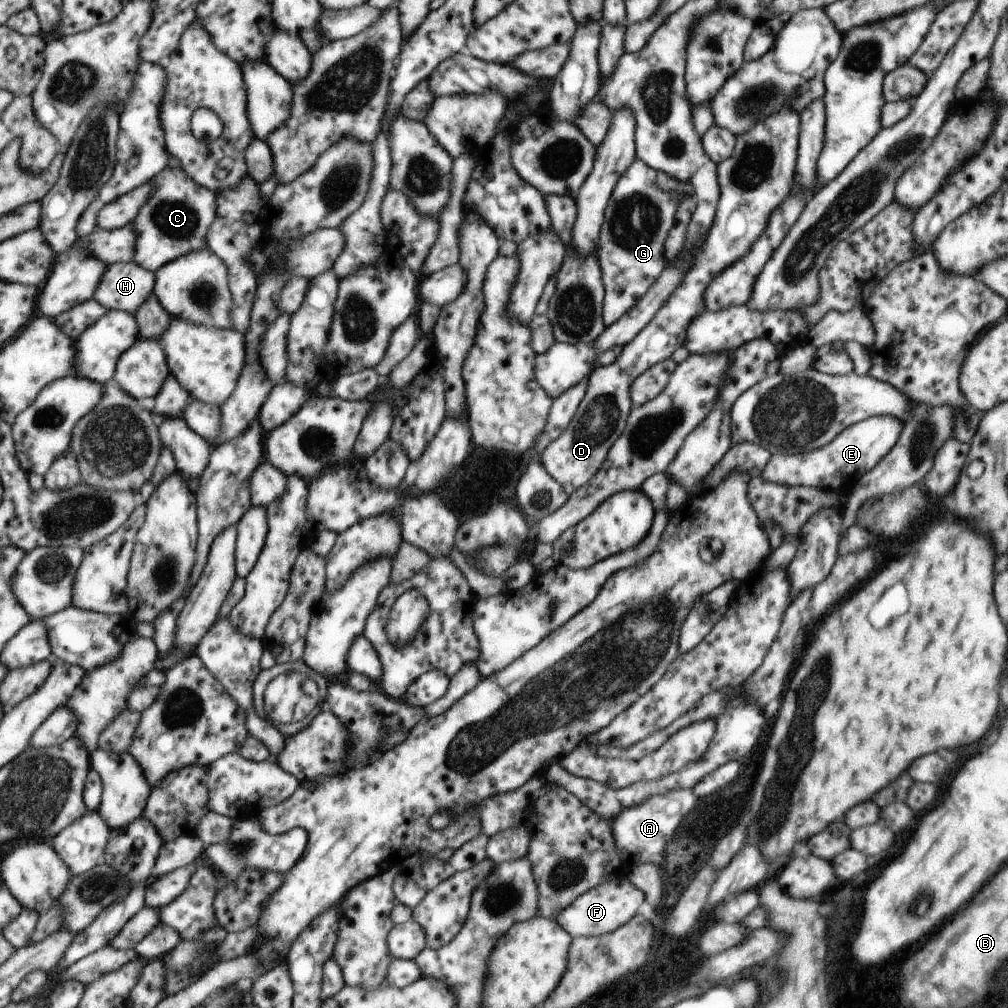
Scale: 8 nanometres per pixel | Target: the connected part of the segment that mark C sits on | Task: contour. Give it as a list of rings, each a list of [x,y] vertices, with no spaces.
[[[173,159],[150,182],[153,184],[152,194],[146,204],[142,206],[140,214],[133,220],[133,225],[137,230],[134,262],[141,265],[142,268],[150,269],[156,273],[159,268],[176,260],[179,256],[187,255],[207,246],[209,228],[213,226],[214,220],[217,219],[218,196],[215,192],[206,188],[205,185],[199,185],[197,181],[188,176],[184,168]]]

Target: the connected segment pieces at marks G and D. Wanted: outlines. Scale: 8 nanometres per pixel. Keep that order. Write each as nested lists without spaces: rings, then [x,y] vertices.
[[[635,159],[615,184],[605,208],[604,224],[596,250],[605,288],[603,321],[606,326],[621,319],[646,294],[667,265],[664,241],[674,226],[683,194],[663,189],[657,183],[657,176],[658,172],[653,168]]]
[[[783,107],[777,113],[767,117],[765,121],[756,123],[755,127],[747,133],[740,135],[735,142],[732,156],[717,165],[717,181],[721,197],[707,239],[701,246],[701,250],[694,256],[691,269],[686,273],[684,280],[671,294],[666,304],[662,305],[656,316],[648,323],[648,326],[645,326],[628,344],[623,346],[622,352],[616,357],[616,360],[612,364],[594,368],[588,378],[585,397],[576,409],[570,424],[540,454],[541,463],[546,467],[550,476],[553,476],[554,480],[562,485],[568,496],[588,483],[598,472],[608,451],[626,428],[628,415],[634,407],[631,399],[631,386],[634,379],[655,364],[670,359],[673,352],[680,345],[685,344],[687,329],[695,317],[706,310],[704,292],[706,292],[711,280],[724,269],[731,267],[751,249],[751,246],[766,230],[770,215],[780,208],[787,196],[790,196],[795,182],[800,125],[799,114],[794,112],[793,109]]]

